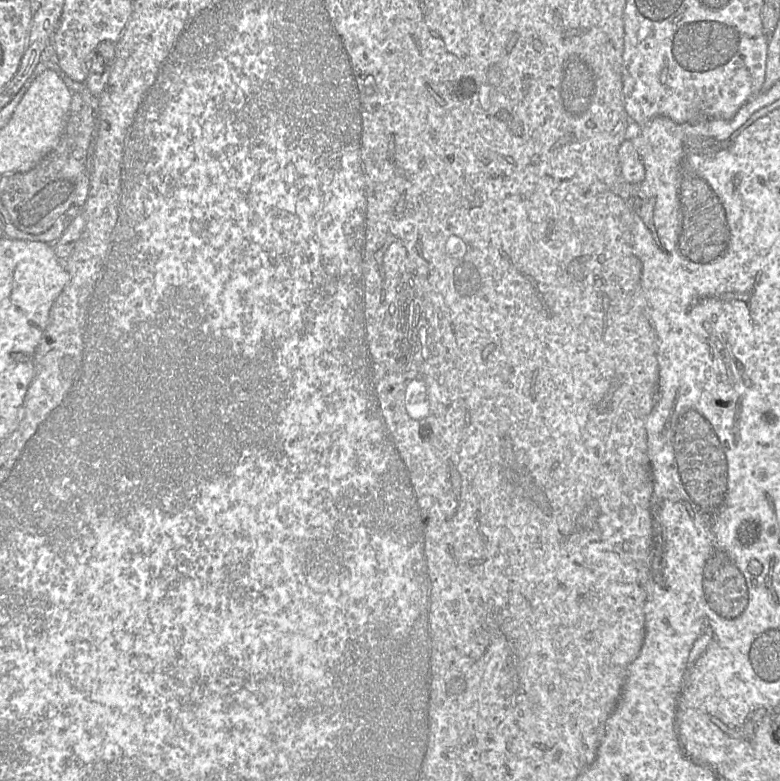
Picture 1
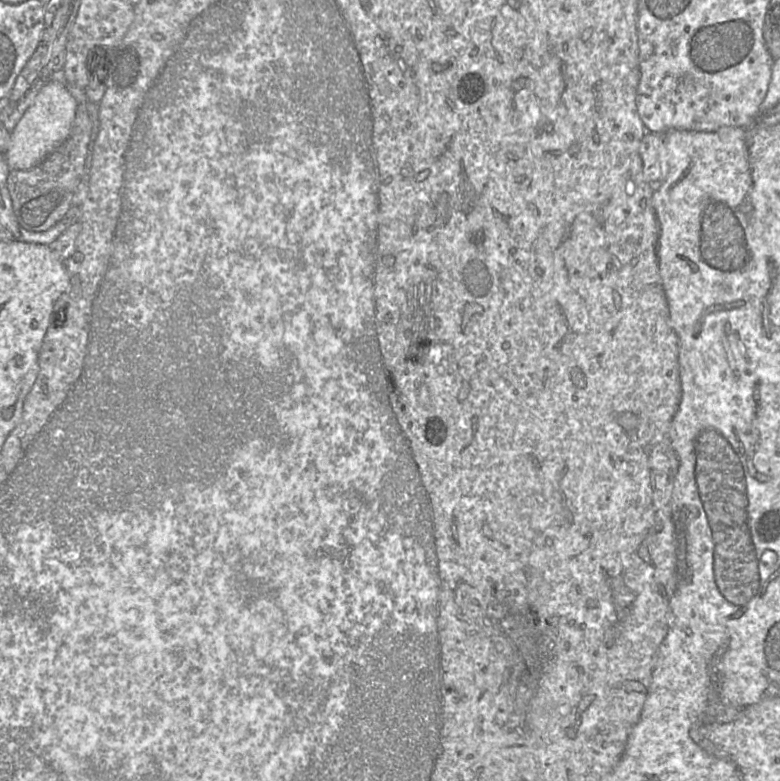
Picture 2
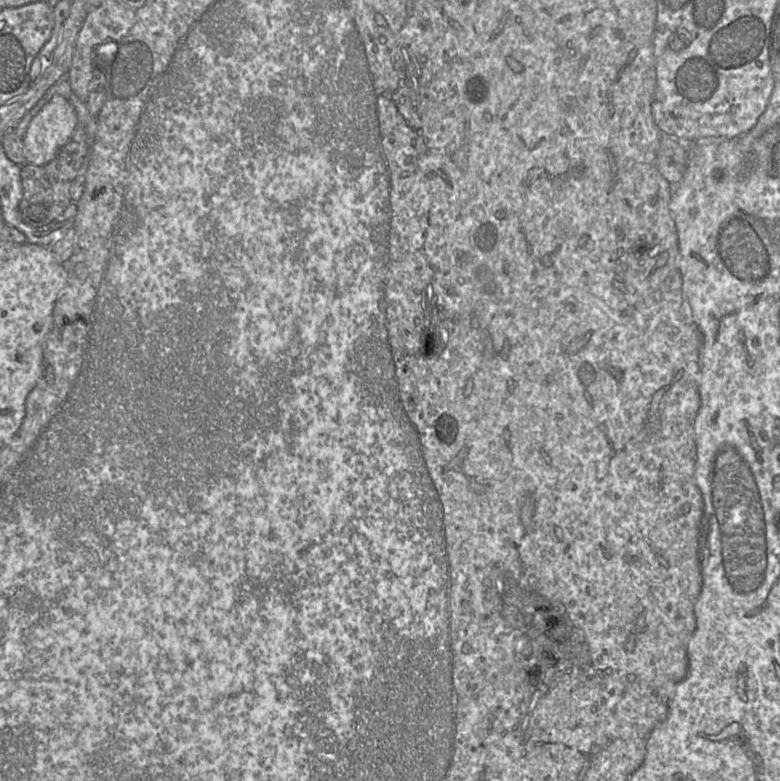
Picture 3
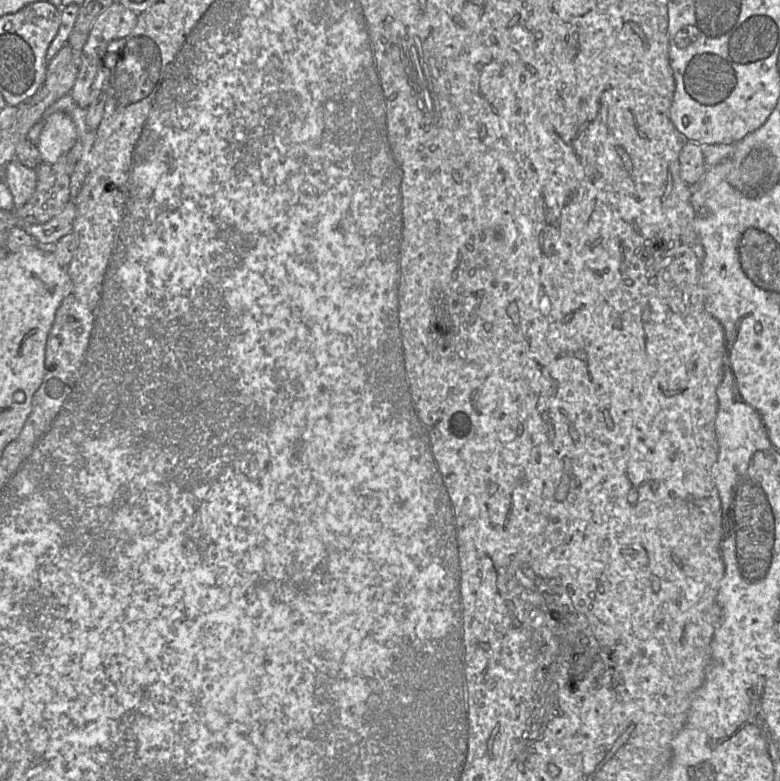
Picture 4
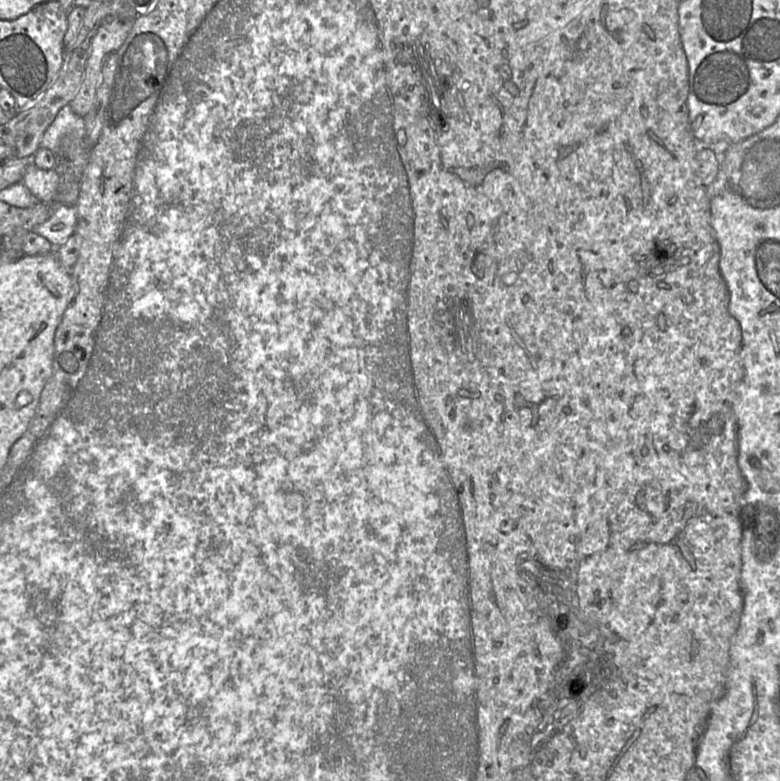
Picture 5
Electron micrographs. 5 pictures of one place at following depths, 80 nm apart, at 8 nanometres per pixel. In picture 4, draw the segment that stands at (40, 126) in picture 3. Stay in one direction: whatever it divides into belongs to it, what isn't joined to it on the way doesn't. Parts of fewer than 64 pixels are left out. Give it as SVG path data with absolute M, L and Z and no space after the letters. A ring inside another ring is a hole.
M63 112L53 113L47 119L36 144L42 163L57 162L76 141L77 132L72 119Z

